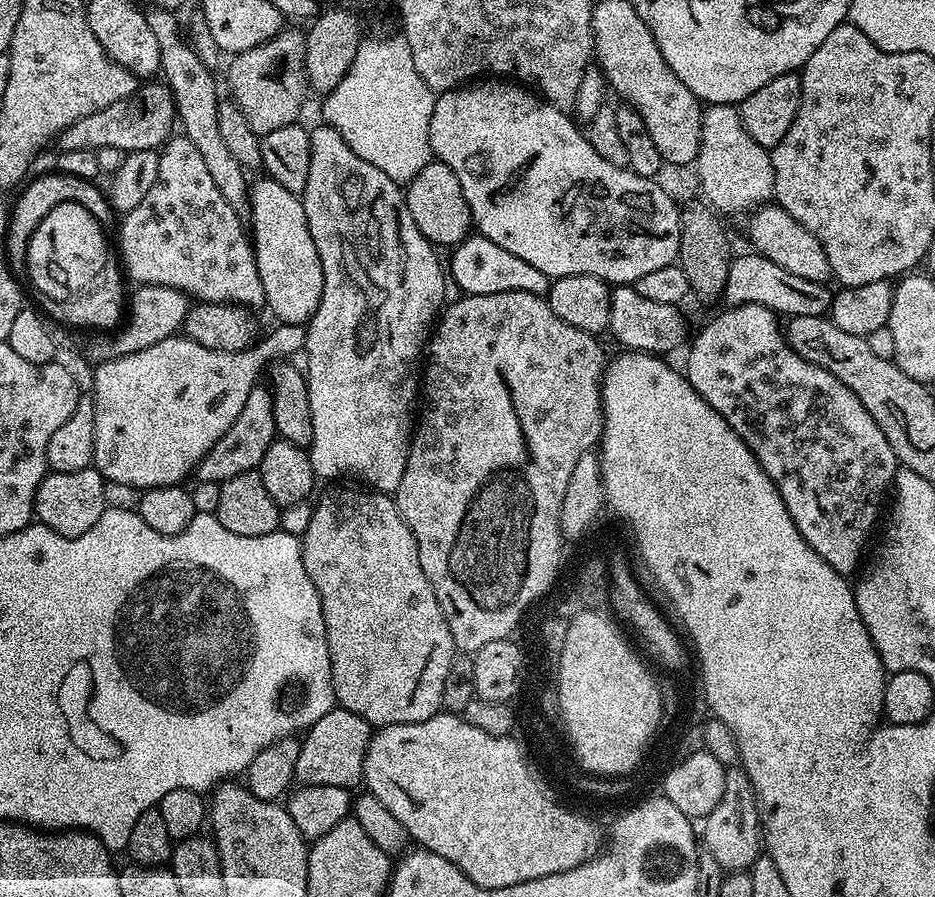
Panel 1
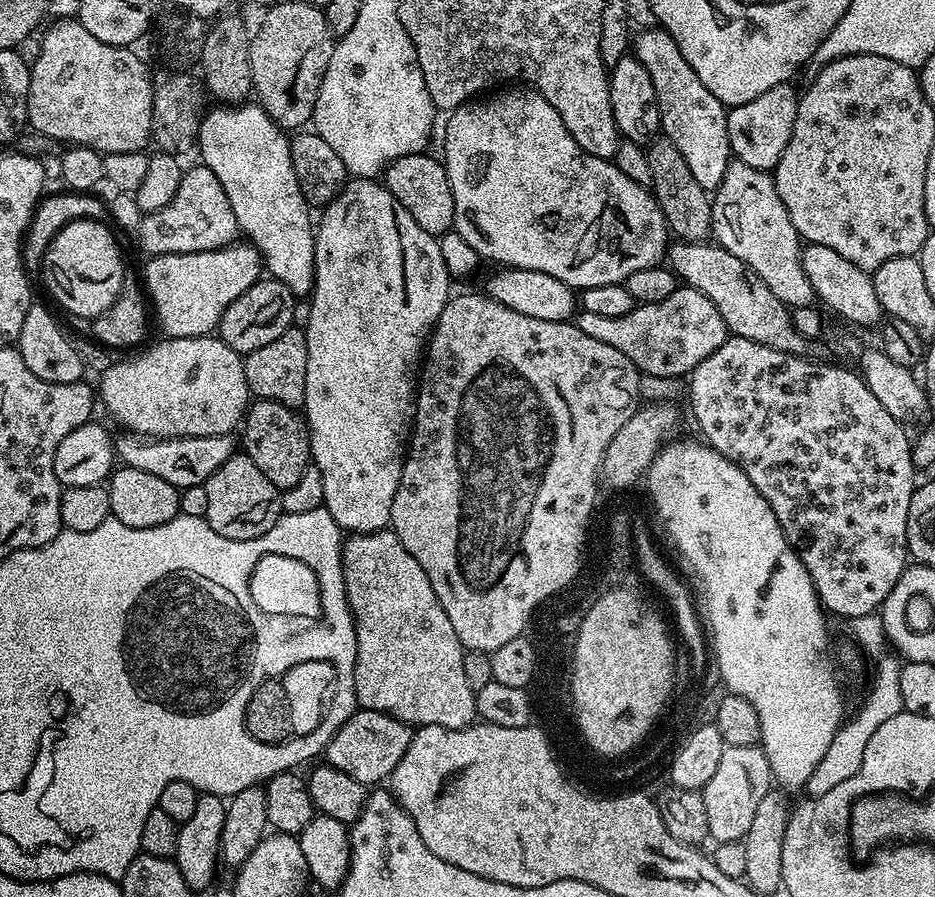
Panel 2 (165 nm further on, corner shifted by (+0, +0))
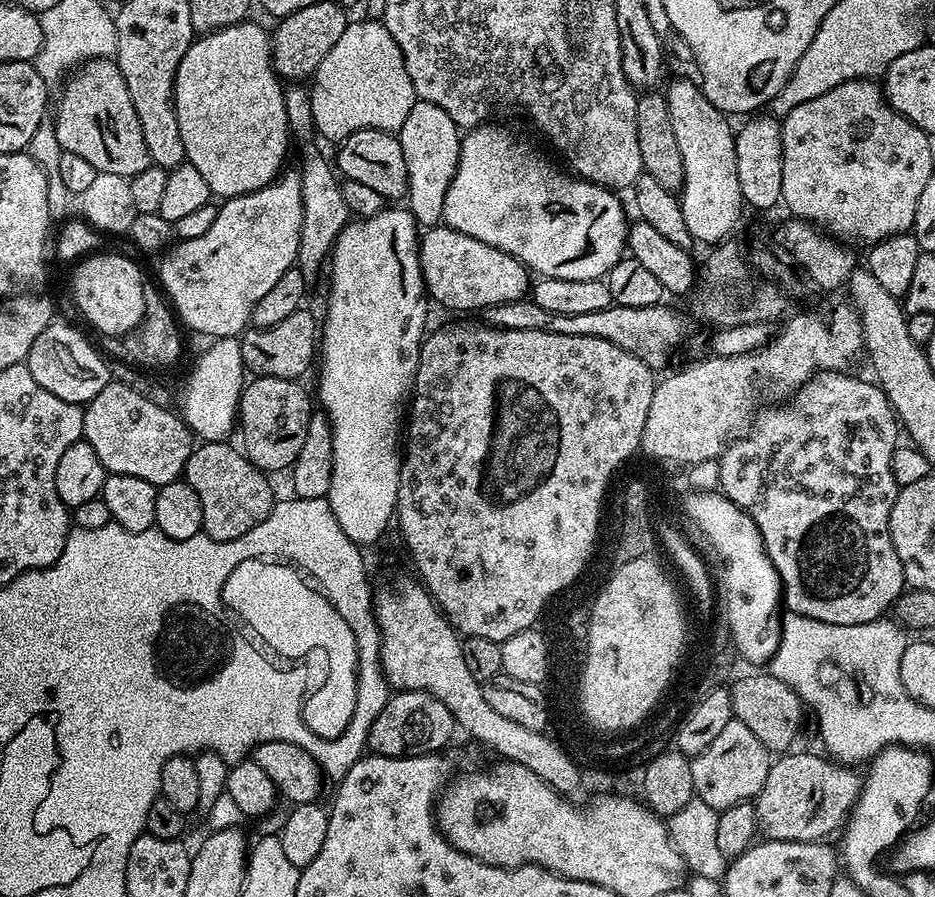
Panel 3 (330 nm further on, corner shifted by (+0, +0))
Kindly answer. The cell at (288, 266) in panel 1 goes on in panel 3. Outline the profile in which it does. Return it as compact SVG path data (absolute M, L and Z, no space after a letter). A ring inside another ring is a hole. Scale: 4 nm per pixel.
M252 23L235 24L234 26L220 28L216 32L205 32L197 35L192 45L186 50L186 54L182 58L177 70L173 94L176 102L178 129L181 130L182 145L185 146L184 158L187 163L194 166L194 170L198 170L198 174L202 174L202 178L206 178L206 186L210 186L212 195L216 198L250 194L254 190L262 190L266 185L273 183L285 167L284 155L288 152L288 146L290 148L286 106L283 104L284 88L282 87L281 77L276 75L276 69L272 67L272 41L270 39L270 32L269 29L264 29L262 25Z

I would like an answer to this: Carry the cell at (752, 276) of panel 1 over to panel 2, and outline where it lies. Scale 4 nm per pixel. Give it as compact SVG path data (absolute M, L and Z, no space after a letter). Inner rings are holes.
M678 286L670 298L653 304L636 304L631 312L620 318L605 318L602 314L590 314L581 311L575 317L575 324L582 334L614 346L634 362L645 377L648 376L684 376L696 369L702 358L708 358L726 338L726 329L718 306L698 290L687 286Z

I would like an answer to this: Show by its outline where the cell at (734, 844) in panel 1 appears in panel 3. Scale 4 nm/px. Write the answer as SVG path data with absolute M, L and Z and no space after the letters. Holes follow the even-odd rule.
M733 718L714 737L714 742L710 742L710 746L702 750L702 754L691 757L691 761L695 797L721 813L730 806L755 801L762 786L766 786L766 774L770 770L773 757L747 726L742 726L740 720Z

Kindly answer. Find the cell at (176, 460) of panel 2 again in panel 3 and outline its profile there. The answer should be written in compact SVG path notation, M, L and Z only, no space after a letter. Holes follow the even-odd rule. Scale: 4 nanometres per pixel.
M110 382L105 388L98 390L95 398L83 405L83 410L82 438L91 446L94 454L98 454L98 462L102 462L105 473L130 474L130 478L146 478L146 482L157 486L183 477L184 467L194 447L194 433L171 407L154 406L150 398L142 398L130 386Z

